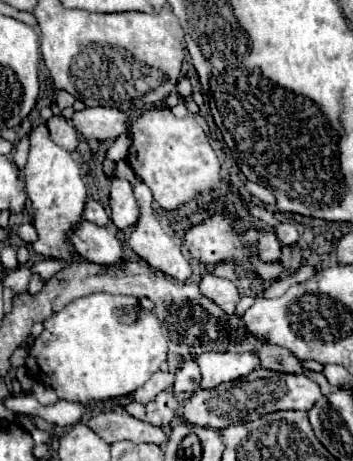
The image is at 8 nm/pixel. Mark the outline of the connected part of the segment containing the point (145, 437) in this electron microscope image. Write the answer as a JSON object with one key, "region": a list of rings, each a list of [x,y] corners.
{"region":[[[121,409],[99,411],[93,417],[89,417],[89,421],[85,419],[85,425],[93,429],[109,445],[123,439],[133,441],[133,443],[155,443],[155,445],[167,443],[167,435],[161,427],[139,421]]]}

